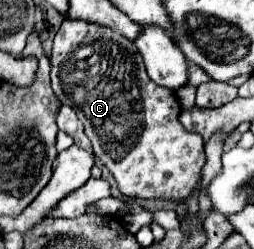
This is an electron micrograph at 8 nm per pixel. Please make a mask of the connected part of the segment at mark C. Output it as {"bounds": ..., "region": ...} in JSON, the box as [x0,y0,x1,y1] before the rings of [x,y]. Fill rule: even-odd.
{"bounds":[50,19,204,217],"region":[[[64,19],[52,45],[50,55],[52,89],[62,105],[70,105],[78,119],[84,123],[84,131],[92,141],[94,155],[116,177],[118,187],[128,197],[166,197],[188,201],[188,213],[194,217],[198,203],[194,197],[200,171],[204,167],[204,141],[196,133],[184,131],[178,123],[180,103],[174,91],[160,87],[148,79],[144,63],[134,43],[120,33],[108,31],[96,23],[84,23],[76,19]]]}

